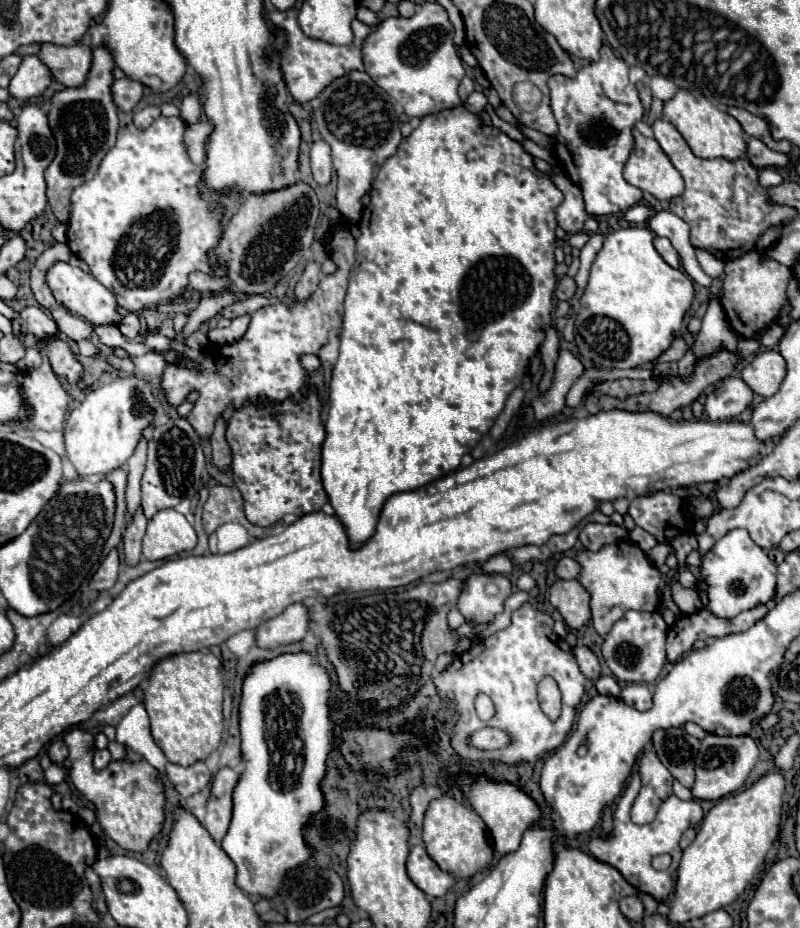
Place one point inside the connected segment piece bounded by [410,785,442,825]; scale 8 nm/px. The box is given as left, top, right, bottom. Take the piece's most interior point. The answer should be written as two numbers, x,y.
422,795

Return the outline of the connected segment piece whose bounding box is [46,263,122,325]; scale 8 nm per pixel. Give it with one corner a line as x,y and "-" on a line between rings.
56,263
48,275
48,285
54,293
54,297
74,315
84,317
92,325
118,325
120,323
120,313
118,313
118,303
112,291
108,291
100,281
96,281
90,273
84,273
78,267
72,267
68,263

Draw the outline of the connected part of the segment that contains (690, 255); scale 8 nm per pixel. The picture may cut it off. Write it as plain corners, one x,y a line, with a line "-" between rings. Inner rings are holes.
660,211
656,213
650,221
648,221
650,229
658,235
658,237
668,237
670,243
674,245
674,249
678,251
678,255
682,257
682,267
684,271
702,287
710,287
712,285
712,277
708,277
698,259
696,259
696,249
690,243
690,227
686,221
682,221
678,215
674,215
672,211

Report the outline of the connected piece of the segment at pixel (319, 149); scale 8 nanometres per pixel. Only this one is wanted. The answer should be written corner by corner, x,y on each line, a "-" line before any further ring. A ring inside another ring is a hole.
316,141
310,149
310,167
318,185
328,185
332,179
332,151
326,141

